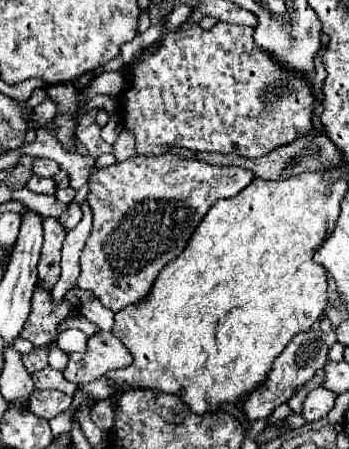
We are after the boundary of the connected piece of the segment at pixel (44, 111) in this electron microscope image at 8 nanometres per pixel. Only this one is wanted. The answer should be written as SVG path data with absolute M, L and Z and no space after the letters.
M47 98L45 102L41 102L41 104L33 110L33 118L35 118L35 122L39 122L39 124L49 124L49 122L53 120L55 110L57 110L57 104L55 104L51 98Z

